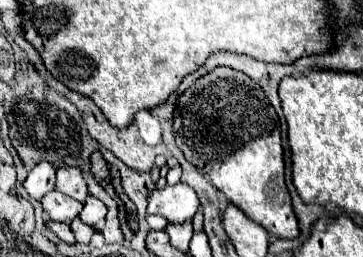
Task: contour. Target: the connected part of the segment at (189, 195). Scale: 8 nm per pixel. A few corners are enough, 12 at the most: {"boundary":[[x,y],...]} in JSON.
{"boundary":[[184,182],[148,198],[148,214],[168,222],[194,218],[200,202]]}

